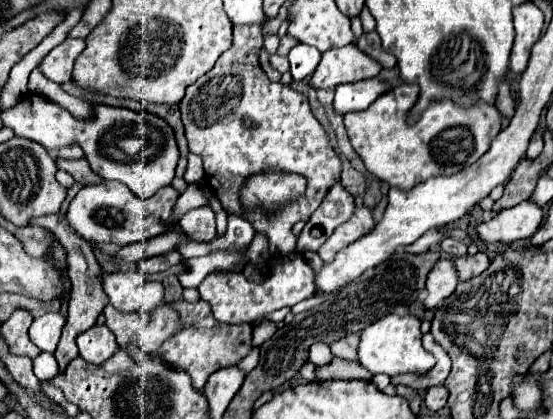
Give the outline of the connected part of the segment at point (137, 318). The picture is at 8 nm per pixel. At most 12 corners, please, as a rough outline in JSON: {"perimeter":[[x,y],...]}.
{"perimeter":[[104,308],[106,326],[120,348],[128,348],[132,336],[150,320],[148,312],[122,314]]}

